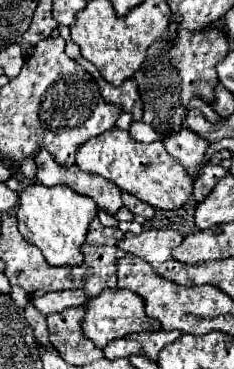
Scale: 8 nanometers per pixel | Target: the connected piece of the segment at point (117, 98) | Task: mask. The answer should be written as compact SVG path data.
M79 56L75 60L95 78L95 82L97 82L97 86L101 90L101 96L107 102L113 102L113 104L121 106L125 112L129 112L133 116L133 120L141 120L141 116L143 116L143 102L141 102L141 96L139 96L139 90L137 90L137 84L135 84L133 78L125 80L119 86L111 86L109 82L103 80L99 70L89 60L85 60L83 56Z

